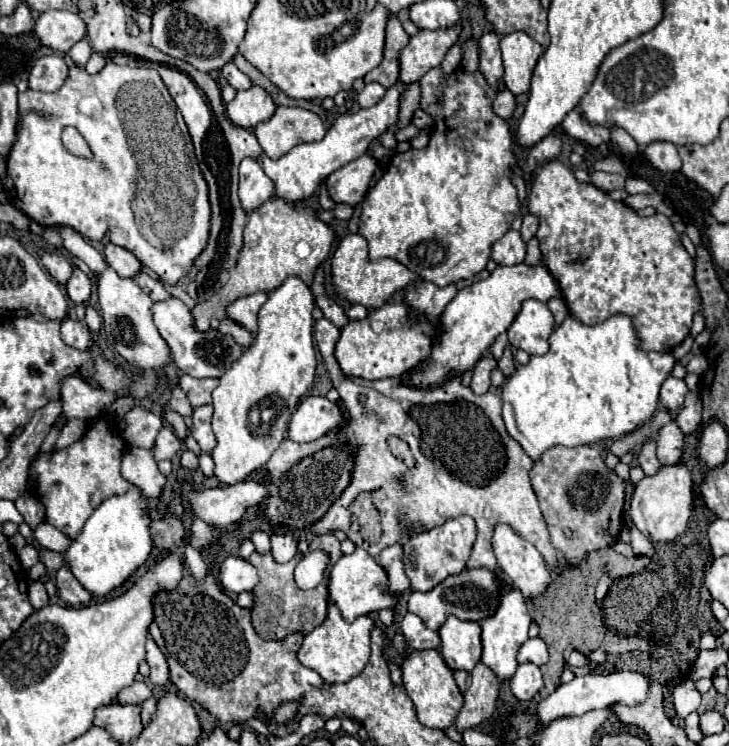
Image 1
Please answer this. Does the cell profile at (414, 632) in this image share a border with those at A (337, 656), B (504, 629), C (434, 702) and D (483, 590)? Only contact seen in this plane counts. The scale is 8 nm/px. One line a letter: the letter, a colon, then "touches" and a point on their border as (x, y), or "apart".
A: apart
B: apart
C: touches (423, 649)
D: touches (421, 619)

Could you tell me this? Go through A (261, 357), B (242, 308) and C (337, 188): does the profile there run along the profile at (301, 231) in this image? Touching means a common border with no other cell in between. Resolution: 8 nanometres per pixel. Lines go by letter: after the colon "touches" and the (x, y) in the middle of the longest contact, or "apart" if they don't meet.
A: touches (292, 275)
B: touches (245, 295)
C: apart

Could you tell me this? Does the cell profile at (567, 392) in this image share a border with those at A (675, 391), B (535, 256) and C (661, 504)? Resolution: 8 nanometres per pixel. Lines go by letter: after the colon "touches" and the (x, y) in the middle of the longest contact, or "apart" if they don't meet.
A: touches (660, 389)
B: apart
C: apart

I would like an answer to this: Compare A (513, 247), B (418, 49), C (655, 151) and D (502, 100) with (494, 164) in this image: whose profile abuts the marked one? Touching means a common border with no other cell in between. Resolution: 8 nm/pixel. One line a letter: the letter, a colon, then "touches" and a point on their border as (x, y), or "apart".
A: touches (495, 241)
B: touches (426, 73)
C: apart
D: touches (494, 110)

